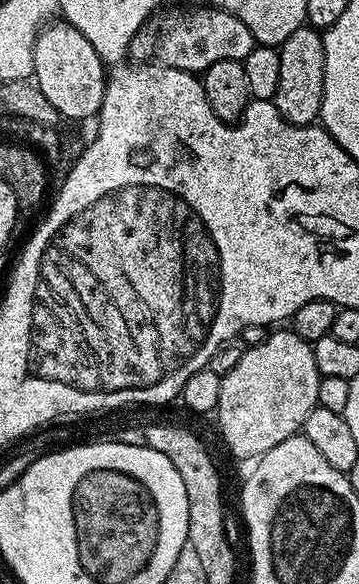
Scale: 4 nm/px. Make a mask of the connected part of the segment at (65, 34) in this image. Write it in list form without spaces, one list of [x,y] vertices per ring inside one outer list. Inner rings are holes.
[[[51,21],[40,30],[35,37],[33,49],[33,82],[35,86],[49,97],[49,105],[57,109],[57,113],[64,120],[91,119],[99,114],[105,89],[107,88],[107,72],[101,57],[97,57],[97,49],[81,37],[73,25],[65,21]]]

